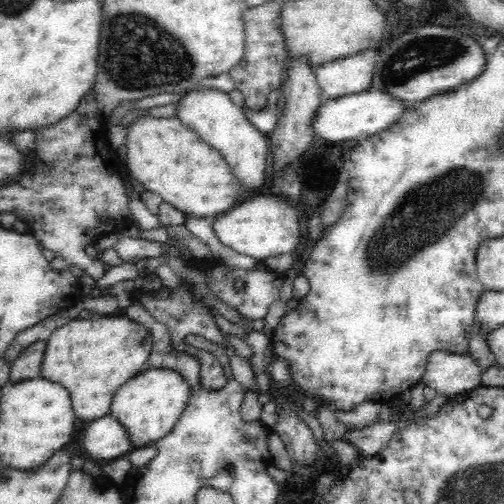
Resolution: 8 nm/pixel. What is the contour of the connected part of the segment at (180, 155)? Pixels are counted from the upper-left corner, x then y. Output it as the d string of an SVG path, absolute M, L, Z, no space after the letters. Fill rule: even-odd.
M136 118L128 128L123 150L123 168L142 183L146 191L160 195L164 202L188 216L212 220L240 202L241 185L226 160L178 118Z

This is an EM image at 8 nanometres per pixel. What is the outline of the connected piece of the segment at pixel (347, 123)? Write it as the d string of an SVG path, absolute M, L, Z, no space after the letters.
M380 89L368 90L349 94L343 97L329 99L322 104L312 121L312 134L328 142L340 142L340 140L358 140L368 138L382 130L386 130L390 124L398 121L407 111L405 102Z

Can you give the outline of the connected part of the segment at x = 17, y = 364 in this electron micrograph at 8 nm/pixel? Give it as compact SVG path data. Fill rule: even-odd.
M38 339L38 341L25 348L14 361L10 362L9 380L12 383L40 377L46 344L47 340Z

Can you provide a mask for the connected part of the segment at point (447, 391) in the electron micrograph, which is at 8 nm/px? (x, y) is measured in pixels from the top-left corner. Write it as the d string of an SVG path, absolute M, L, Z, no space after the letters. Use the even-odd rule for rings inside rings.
M444 350L430 353L422 381L431 386L438 396L448 397L478 388L482 369L470 353L454 354Z

